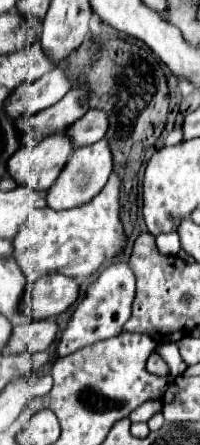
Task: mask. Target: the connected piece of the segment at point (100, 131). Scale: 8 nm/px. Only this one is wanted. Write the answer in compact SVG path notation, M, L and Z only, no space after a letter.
M87 111L71 127L67 127L65 137L73 143L73 147L87 147L103 139L105 131L107 131L107 117L103 115L103 111Z

